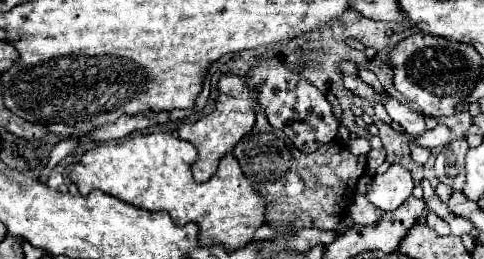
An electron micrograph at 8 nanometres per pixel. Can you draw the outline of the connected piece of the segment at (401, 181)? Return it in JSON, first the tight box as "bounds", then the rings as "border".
{"bounds":[365,165,413,211],"border":[[[391,165],[383,175],[375,175],[367,187],[365,197],[381,211],[397,209],[411,197],[413,179],[403,165]]]}

